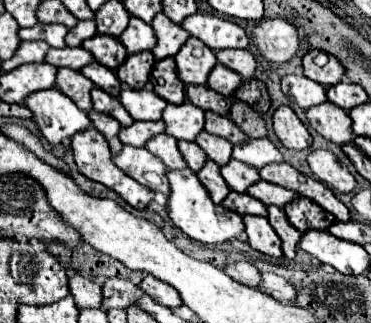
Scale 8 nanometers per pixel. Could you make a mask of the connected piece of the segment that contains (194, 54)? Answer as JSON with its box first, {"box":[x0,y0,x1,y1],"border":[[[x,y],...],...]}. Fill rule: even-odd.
{"box":[175,38,217,84],"border":[[[189,38],[175,56],[179,78],[185,84],[205,84],[209,72],[217,64],[215,54],[197,38]]]}

